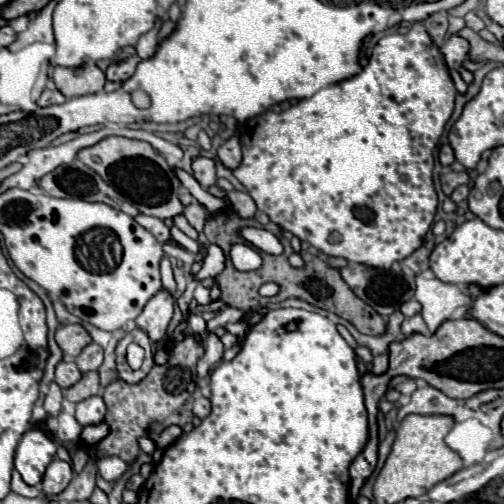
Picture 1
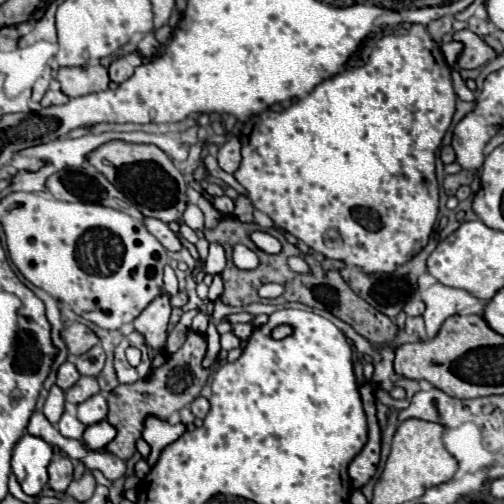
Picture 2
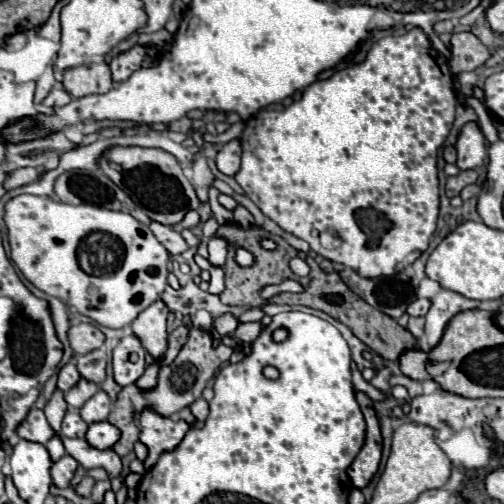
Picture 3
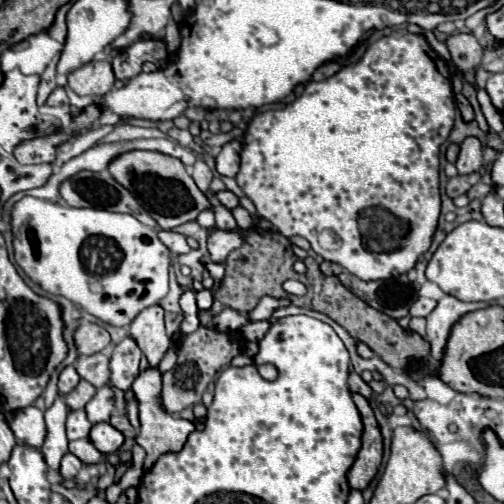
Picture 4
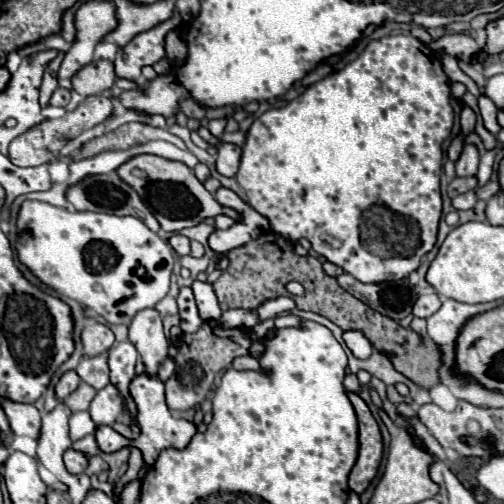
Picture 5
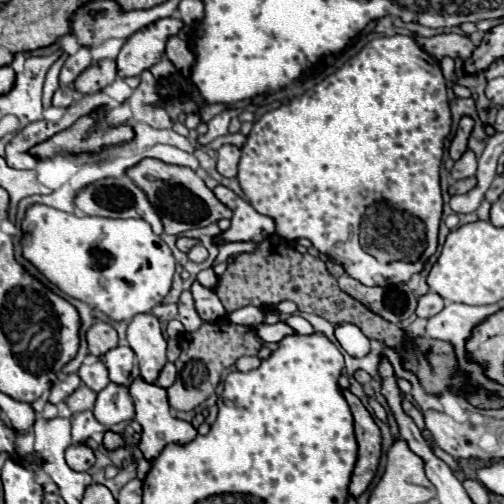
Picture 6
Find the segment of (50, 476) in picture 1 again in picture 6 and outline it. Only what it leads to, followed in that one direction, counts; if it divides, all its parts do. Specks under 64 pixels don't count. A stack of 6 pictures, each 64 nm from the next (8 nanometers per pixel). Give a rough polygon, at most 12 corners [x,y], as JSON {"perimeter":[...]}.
{"perimeter":[[84,444],[66,450],[66,464],[86,472],[94,464],[94,452]]}

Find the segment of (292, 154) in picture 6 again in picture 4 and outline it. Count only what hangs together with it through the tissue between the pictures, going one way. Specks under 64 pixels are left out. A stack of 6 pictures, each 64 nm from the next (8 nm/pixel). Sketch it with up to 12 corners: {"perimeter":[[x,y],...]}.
{"perimeter":[[422,34],[254,114],[236,182],[286,238],[398,278],[440,217]]}

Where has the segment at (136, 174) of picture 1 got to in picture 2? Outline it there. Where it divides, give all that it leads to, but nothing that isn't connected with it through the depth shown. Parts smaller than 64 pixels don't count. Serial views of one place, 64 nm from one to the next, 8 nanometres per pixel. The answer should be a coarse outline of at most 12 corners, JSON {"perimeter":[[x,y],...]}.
{"perimeter":[[112,140],[86,162],[144,216],[180,220],[186,180],[152,144]]}

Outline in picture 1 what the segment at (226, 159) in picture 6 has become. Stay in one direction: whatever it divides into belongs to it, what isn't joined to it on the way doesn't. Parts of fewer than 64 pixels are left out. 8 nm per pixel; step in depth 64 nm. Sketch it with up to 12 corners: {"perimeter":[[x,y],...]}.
{"perimeter":[[236,136],[218,148],[218,160],[226,168],[242,162],[240,140]]}

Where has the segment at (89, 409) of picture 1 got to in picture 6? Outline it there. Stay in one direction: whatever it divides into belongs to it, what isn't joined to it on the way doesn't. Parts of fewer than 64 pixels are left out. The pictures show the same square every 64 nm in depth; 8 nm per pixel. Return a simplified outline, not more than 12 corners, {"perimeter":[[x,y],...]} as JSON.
{"perimeter":[[110,382],[92,414],[106,428],[132,420],[128,388]]}

